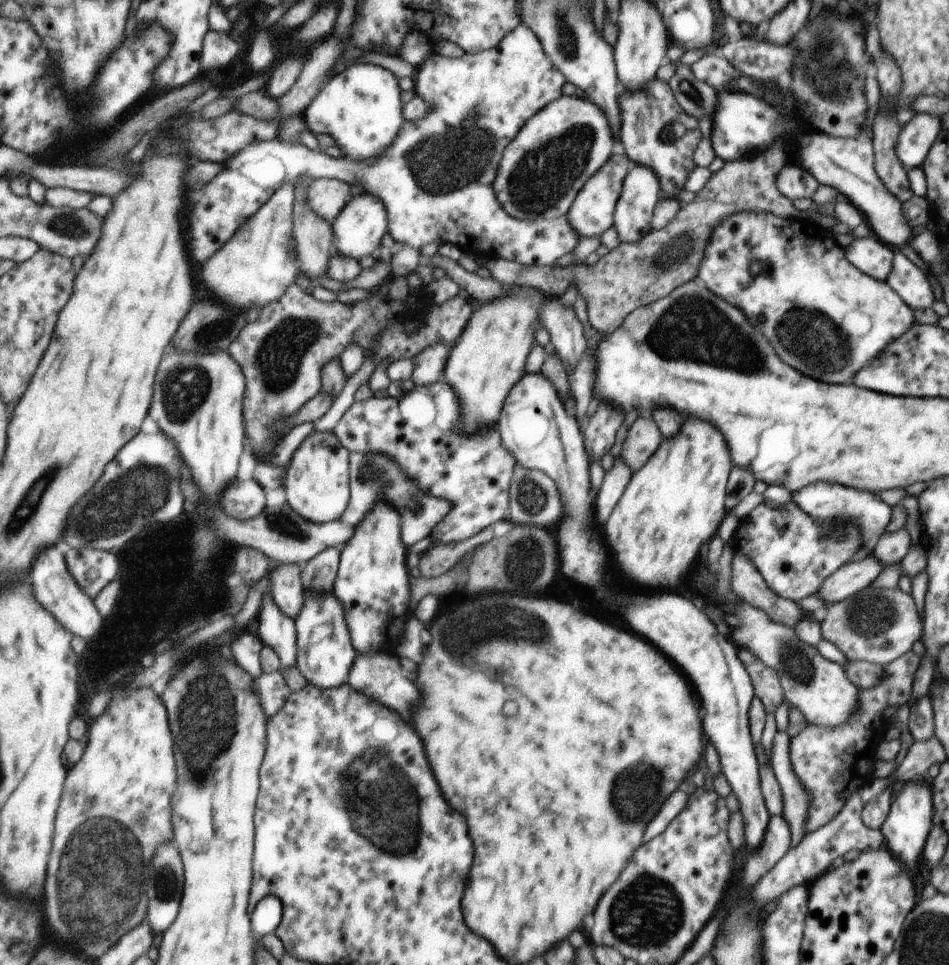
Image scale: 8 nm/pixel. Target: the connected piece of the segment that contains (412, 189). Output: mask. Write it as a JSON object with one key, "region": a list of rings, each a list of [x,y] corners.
{"region":[[[519,25],[493,48],[475,54],[464,53],[459,58],[444,57],[434,52],[430,55],[416,68],[413,79],[414,94],[428,106],[427,112],[413,122],[405,121],[395,142],[389,143],[389,148],[385,148],[381,156],[369,157],[356,163],[349,157],[334,158],[321,151],[309,150],[302,144],[295,145],[277,138],[272,141],[255,141],[239,152],[233,160],[229,160],[227,168],[211,182],[211,194],[189,196],[189,200],[193,200],[189,218],[189,246],[193,248],[193,258],[203,262],[213,258],[284,184],[293,183],[297,186],[305,177],[311,177],[313,180],[339,179],[376,195],[385,204],[388,212],[391,238],[394,242],[403,242],[407,247],[414,249],[420,249],[431,242],[449,242],[472,257],[486,259],[493,256],[525,266],[538,267],[553,265],[557,258],[571,252],[579,240],[579,235],[569,224],[567,215],[549,220],[514,219],[498,203],[492,186],[495,170],[503,158],[503,152],[517,131],[539,109],[561,96],[561,86],[566,78],[552,65],[540,41],[530,29]]]}

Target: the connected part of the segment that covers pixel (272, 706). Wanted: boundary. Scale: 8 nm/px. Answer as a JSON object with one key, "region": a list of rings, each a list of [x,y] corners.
{"region":[[[281,670],[263,673],[254,683],[254,691],[260,694],[262,707],[269,718],[275,716],[288,702],[289,695],[293,694]]]}

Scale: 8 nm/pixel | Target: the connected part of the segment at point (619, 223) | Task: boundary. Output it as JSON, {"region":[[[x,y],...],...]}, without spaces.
{"region":[[[634,165],[625,175],[622,182],[622,187],[619,193],[619,198],[614,206],[612,216],[612,226],[618,242],[621,243],[636,243],[647,231],[651,230],[650,220],[652,210],[658,200],[665,198],[657,175],[651,169],[643,165]]]}

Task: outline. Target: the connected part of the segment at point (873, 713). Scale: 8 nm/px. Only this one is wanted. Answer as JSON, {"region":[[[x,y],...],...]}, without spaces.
{"region":[[[906,652],[894,661],[882,665],[884,675],[876,685],[857,689],[856,708],[853,716],[843,724],[832,727],[820,727],[807,723],[801,732],[788,739],[788,757],[791,770],[799,776],[801,786],[806,790],[810,801],[805,821],[805,832],[813,832],[821,825],[827,824],[842,808],[845,802],[867,782],[873,781],[873,776],[865,774],[865,762],[875,758],[875,744],[884,740],[886,728],[871,728],[885,726],[883,710],[899,707],[910,700],[913,677],[916,668],[921,664],[921,653]]]}

